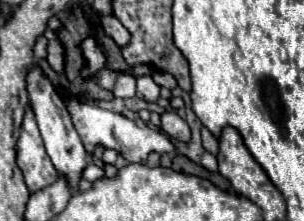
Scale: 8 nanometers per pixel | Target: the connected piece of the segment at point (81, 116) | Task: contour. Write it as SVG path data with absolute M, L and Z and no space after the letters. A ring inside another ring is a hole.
M75 96L63 98L63 102L65 102L65 106L73 118L73 126L77 128L77 134L81 136L81 142L83 142L89 156L93 156L93 150L97 146L103 146L105 150L113 148L115 152L119 152L123 158L127 158L133 164L145 164L145 160L151 152L159 152L159 154L163 154L163 152L171 154L173 152L173 144L165 134L155 132L147 126L139 128L131 118L127 118L123 114L115 114L115 112L99 108L95 104L87 104Z

